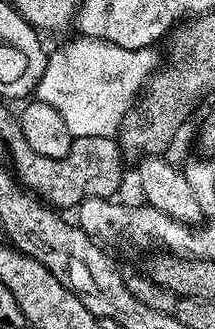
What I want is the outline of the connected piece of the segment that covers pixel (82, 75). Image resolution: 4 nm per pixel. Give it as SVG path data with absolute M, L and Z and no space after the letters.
M79 35L63 48L49 53L46 58L46 69L36 89L37 99L48 102L64 118L64 123L72 135L76 136L113 136L117 137L128 110L133 108L134 101L145 89L149 79L159 67L160 59L153 47L140 50L124 50L112 42L97 40L91 36Z

